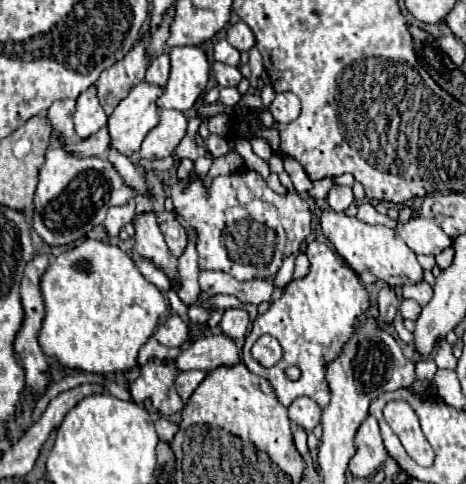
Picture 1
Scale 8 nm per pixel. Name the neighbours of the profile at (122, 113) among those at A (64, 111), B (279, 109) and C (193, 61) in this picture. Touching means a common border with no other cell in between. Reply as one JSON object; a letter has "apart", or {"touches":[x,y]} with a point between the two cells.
{"A":"apart","B":"apart","C":{"touches":[158,98]}}

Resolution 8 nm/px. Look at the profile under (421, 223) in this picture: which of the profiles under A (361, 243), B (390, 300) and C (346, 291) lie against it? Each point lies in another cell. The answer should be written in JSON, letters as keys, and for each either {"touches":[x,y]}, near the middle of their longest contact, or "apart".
{"A":{"touches":[406,243]},"B":"apart","C":"apart"}

